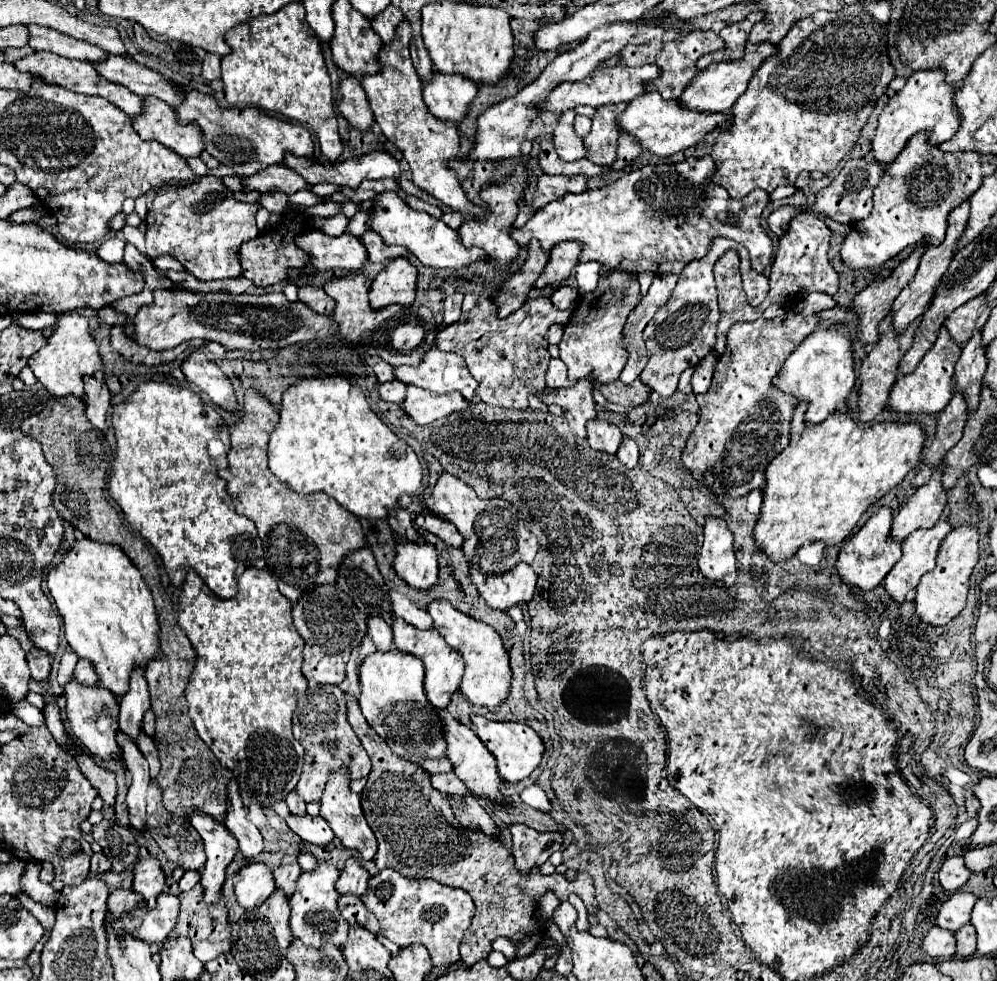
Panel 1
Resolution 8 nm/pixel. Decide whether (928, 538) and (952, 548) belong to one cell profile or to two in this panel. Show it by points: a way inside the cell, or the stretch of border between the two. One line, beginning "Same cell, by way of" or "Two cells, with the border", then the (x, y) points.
Two cells, with the border (914, 592), (923, 575), (935, 569), (937, 555), (939, 555), (943, 539), (954, 528)

